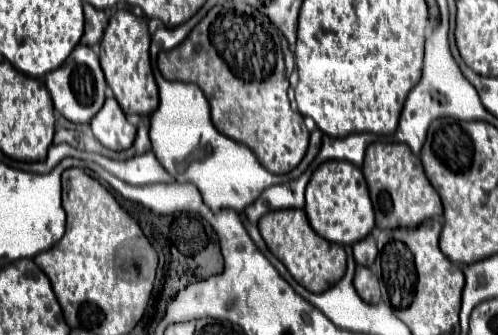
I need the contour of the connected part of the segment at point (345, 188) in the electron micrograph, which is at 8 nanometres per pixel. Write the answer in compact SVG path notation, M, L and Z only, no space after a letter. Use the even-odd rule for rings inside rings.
M329 160L321 164L307 184L305 198L305 212L309 224L325 240L349 246L359 242L361 238L367 238L367 234L371 234L371 230L375 228L375 210L371 206L367 182L363 178L361 168L351 162Z

